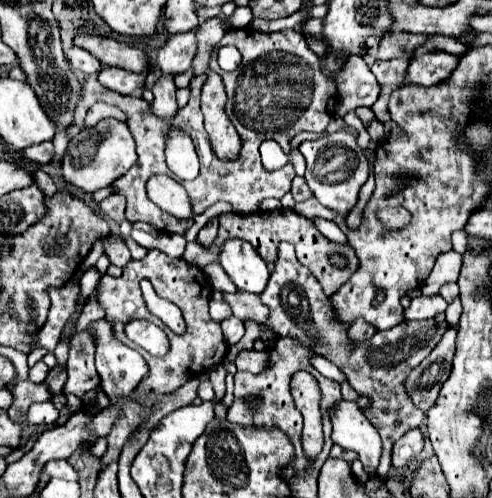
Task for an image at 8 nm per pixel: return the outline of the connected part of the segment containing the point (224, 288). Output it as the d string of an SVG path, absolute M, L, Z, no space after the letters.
M212 262L212 264L204 266L202 272L206 274L206 278L208 278L208 282L212 284L212 288L216 288L216 290L220 290L220 292L236 292L236 290L238 290L238 288L232 284L232 280L228 280L226 272L220 268L218 262Z

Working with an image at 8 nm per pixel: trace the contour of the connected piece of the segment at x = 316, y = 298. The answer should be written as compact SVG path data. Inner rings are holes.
M282 242L278 260L274 264L272 276L268 280L266 290L262 292L262 302L270 308L268 324L246 322L244 338L230 346L228 360L234 362L242 350L252 350L254 340L266 328L274 330L278 336L292 336L300 340L304 346L312 348L318 356L324 356L332 364L336 364L354 386L360 396L368 396L372 400L372 408L364 410L368 420L376 426L382 438L382 456L378 466L378 476L386 476L392 468L392 444L412 428L418 428L426 414L418 410L412 400L404 392L404 378L412 368L416 368L440 342L442 334L450 328L448 324L436 324L436 320L406 320L392 330L376 332L368 344L352 344L348 340L348 328L340 328L336 324L336 314L332 312L330 300L324 296L318 280L304 268L294 254L292 244Z

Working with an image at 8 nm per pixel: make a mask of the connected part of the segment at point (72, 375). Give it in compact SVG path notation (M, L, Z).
M78 332L70 344L68 358L68 382L64 394L76 394L78 398L84 392L100 385L100 377L95 367L95 344L88 338L88 332Z

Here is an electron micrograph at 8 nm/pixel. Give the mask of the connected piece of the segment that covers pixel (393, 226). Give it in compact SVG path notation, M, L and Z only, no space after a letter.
M382 208L376 216L390 230L400 230L400 228L408 226L410 224L410 218L412 218L410 212L406 212L404 208Z

